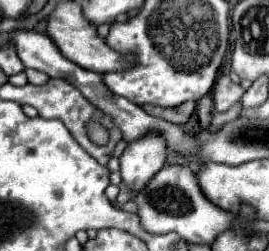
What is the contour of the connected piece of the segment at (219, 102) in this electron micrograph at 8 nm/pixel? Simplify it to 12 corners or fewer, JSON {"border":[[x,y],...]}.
{"border":[[220,74],[214,84],[216,112],[226,112],[246,90]]}

